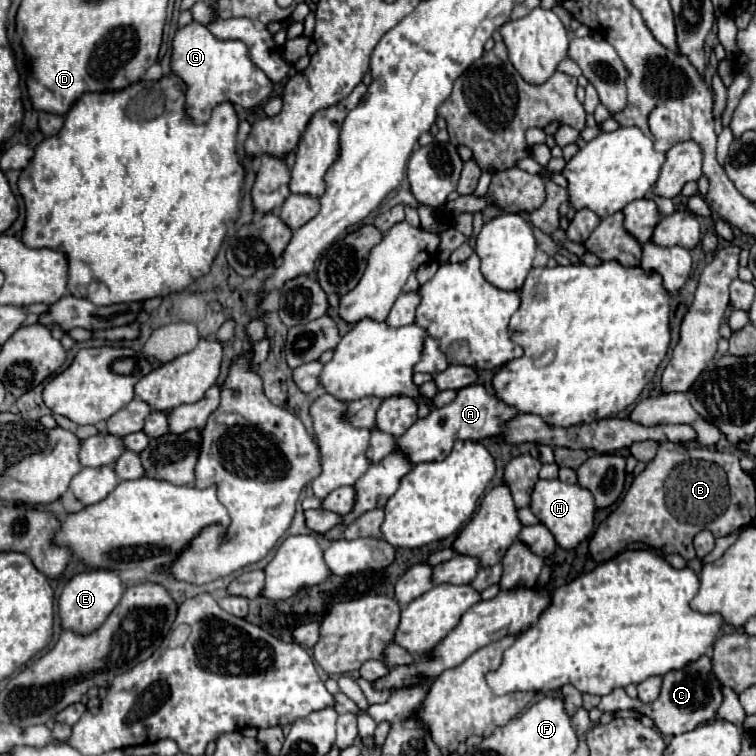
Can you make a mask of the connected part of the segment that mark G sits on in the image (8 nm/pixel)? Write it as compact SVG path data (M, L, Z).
M191 22L177 30L173 38L171 72L177 74L187 86L185 114L193 124L205 124L211 118L211 110L221 102L231 102L245 110L259 106L273 92L273 82L249 60L247 46L239 40L217 40L207 26Z

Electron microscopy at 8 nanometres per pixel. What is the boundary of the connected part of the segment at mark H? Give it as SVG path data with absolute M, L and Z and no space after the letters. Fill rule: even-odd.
M539 480L531 494L529 508L539 518L539 522L549 528L557 546L565 550L575 548L581 540L585 540L593 532L593 520L597 508L591 492L577 484L565 484L561 480Z

